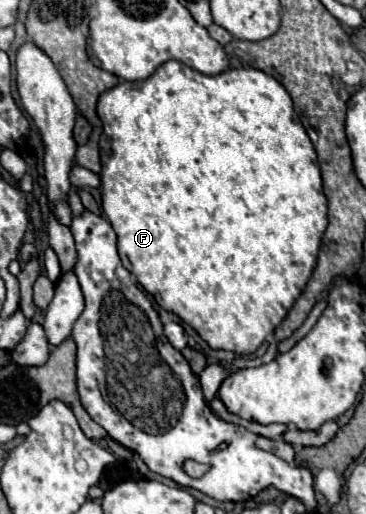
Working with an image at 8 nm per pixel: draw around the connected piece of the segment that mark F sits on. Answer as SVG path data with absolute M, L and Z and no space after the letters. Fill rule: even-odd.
M167 61L143 83L119 83L105 91L99 97L97 113L103 121L101 145L105 143L101 147L101 159L105 157L101 169L101 207L117 233L123 265L137 277L145 291L153 295L159 307L175 313L183 323L191 325L211 349L225 349L237 355L255 353L263 345L265 337L287 317L295 299L305 289L317 263L321 237L327 227L327 199L323 193L317 155L305 127L293 111L293 101L287 89L259 69L227 69L219 75L203 75L181 61Z

